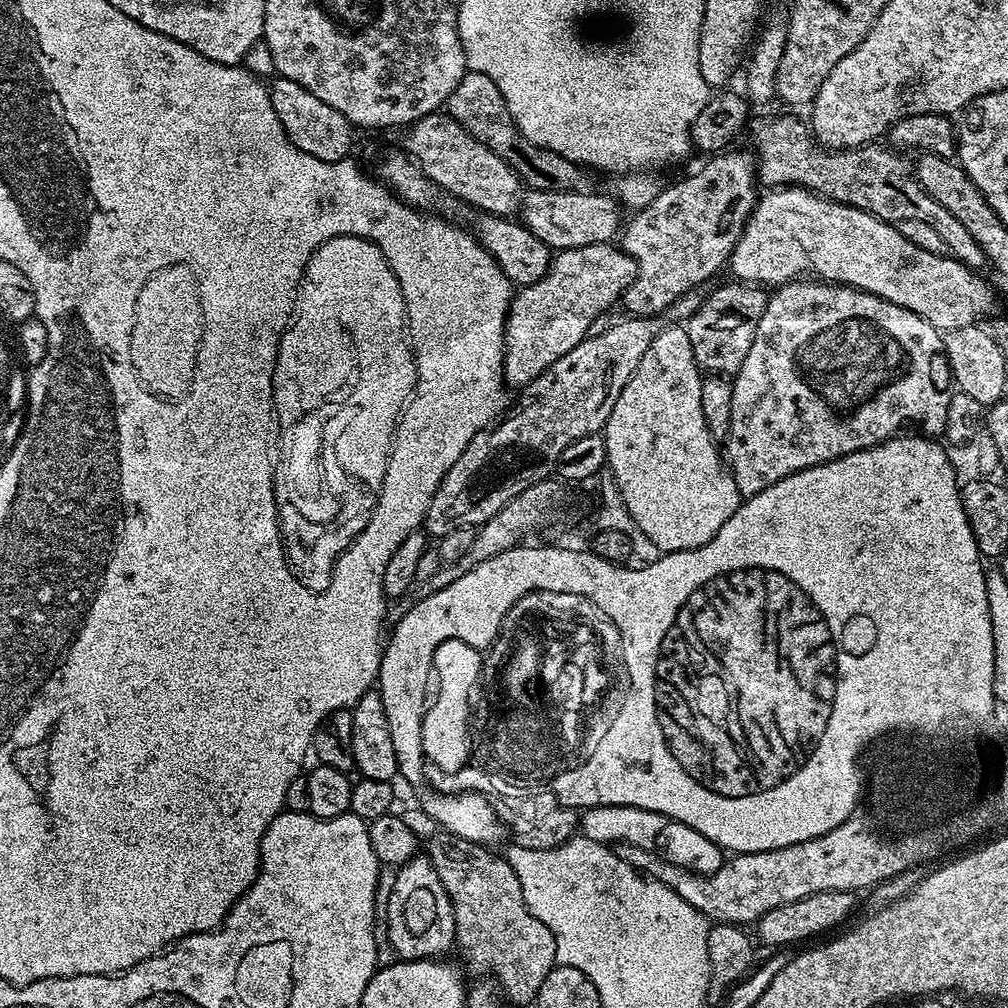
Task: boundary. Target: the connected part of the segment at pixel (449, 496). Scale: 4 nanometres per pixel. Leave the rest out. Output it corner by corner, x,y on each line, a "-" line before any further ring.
629,315
627,319
610,326
606,334
585,336
570,354
562,354
558,362
524,385
519,393
520,409
509,420
501,419
491,430
479,432
462,450
427,507
422,526
429,537
439,540
456,529
479,529
522,490
549,479
555,473
558,454
570,442
603,429
618,394
638,370
642,354
666,326
663,315

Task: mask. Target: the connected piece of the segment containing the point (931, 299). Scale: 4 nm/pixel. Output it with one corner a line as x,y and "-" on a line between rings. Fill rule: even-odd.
799,186
773,188
757,199
732,251
731,268
737,281
757,286
779,286
811,274
825,282
860,288
918,314
944,334
976,324
976,316
986,315
996,304
996,296
991,286
980,277
981,273
967,268
961,260
948,254
939,256
930,250
922,250
914,246
914,242
906,242
897,225
879,220
860,208
851,208
849,204
827,200

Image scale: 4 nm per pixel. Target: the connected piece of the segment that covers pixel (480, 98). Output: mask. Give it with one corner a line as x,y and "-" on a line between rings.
473,72
464,73
462,82
454,86
454,94
450,94
446,105
447,115
453,116
482,146
494,150
498,158
502,158
513,170
522,177
523,183
529,189
540,189
542,191
578,192
589,187
585,169
579,164
562,158
562,154
554,154
554,150
546,150
542,146
534,146
514,126
510,118
510,110
498,94
498,86
486,78
486,74

